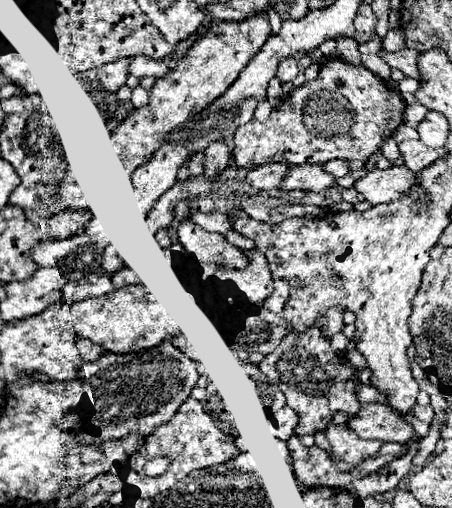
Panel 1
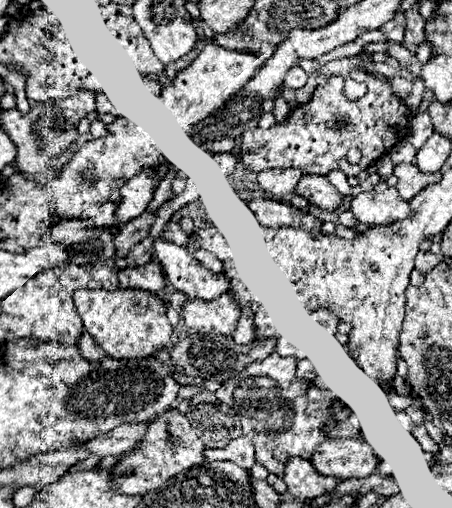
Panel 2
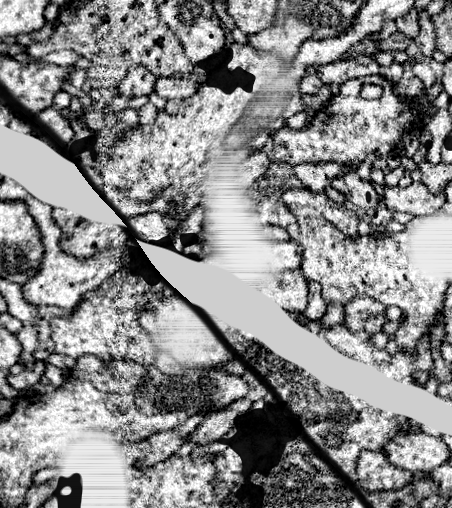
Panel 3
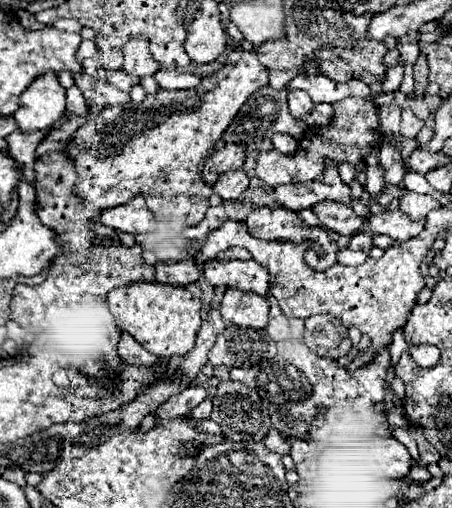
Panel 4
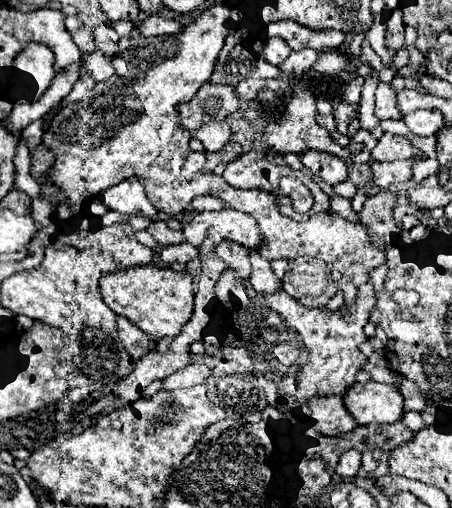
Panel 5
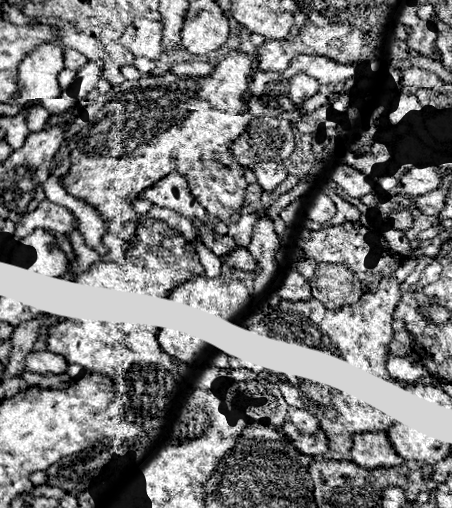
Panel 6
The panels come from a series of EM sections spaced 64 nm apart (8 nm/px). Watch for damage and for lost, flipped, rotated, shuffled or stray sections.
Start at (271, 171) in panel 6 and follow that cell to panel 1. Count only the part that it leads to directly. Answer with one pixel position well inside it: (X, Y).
(217, 157)

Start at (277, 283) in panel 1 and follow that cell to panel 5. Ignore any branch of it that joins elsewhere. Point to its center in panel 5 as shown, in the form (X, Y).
(262, 278)

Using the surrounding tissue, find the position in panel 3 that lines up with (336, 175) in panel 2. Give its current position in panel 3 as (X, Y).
(362, 170)

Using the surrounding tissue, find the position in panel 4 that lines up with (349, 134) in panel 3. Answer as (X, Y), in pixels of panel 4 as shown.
(332, 154)

